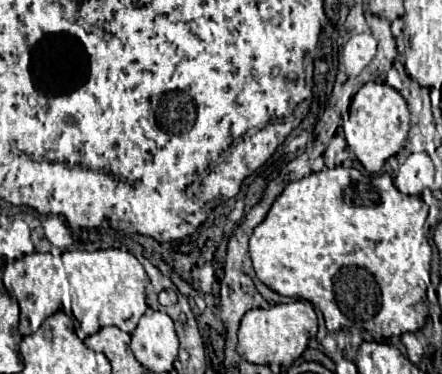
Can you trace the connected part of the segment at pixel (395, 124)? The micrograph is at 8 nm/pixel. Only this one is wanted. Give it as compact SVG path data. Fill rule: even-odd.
M370 81L354 95L349 107L349 118L343 120L341 127L350 151L354 151L368 173L378 173L384 163L402 149L410 127L410 111L404 97L396 89L386 83Z

